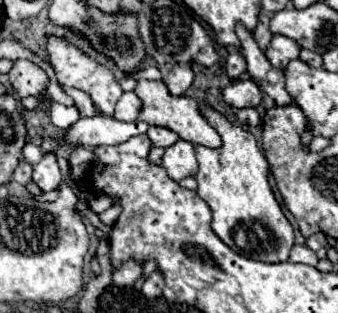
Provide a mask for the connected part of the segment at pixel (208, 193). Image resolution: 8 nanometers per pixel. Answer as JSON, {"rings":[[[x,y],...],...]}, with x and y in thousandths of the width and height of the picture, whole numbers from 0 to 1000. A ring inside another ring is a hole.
{"rings":[[[595,332],[595,364],[624,390],[624,403],[636,403],[636,415],[648,422],[654,447],[660,447],[660,473],[601,473],[601,466],[577,466],[583,486],[583,511],[589,511],[589,550],[577,562],[589,601],[583,620],[618,652],[624,677],[630,677],[630,709],[624,728],[630,741],[701,812],[743,824],[743,831],[766,831],[766,837],[796,837],[796,843],[820,843],[820,837],[849,837],[855,831],[855,805],[867,792],[873,773],[873,741],[855,716],[855,703],[843,696],[843,684],[831,677],[825,645],[814,639],[814,620],[802,607],[796,588],[796,518],[778,498],[778,486],[760,466],[760,447],[749,441],[749,428],[737,428],[731,415],[689,403],[683,390],[672,390],[648,358],[636,358],[630,345]]]}

